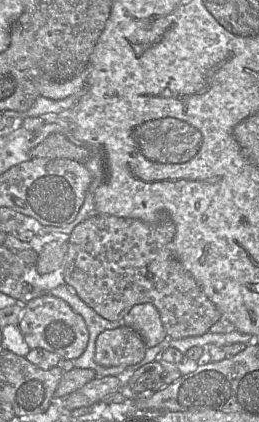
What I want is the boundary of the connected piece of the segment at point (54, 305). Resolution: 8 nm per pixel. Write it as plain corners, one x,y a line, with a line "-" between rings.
42,294
24,305
18,327
30,349
42,348
64,360
79,358
89,341
89,331
83,317
64,300
50,294

